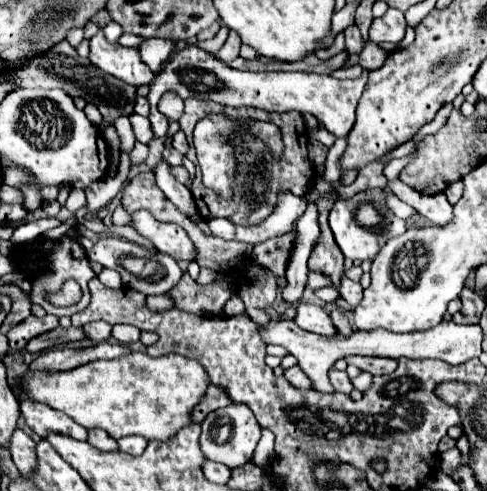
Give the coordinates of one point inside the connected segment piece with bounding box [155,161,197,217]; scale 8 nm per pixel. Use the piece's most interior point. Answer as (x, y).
(180, 196)

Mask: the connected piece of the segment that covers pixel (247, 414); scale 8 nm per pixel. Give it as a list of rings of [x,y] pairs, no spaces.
[[[231,403],[229,407],[209,413],[205,417],[205,421],[201,423],[201,427],[203,427],[201,449],[203,449],[205,457],[209,461],[219,461],[231,469],[245,465],[253,457],[253,451],[261,437],[261,427],[259,427],[253,411],[249,411],[249,407],[245,407],[245,403]]]

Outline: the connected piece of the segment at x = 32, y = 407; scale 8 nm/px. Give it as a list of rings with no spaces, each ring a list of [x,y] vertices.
[[[23,399],[19,407],[21,407],[21,413],[23,413],[27,425],[41,439],[49,431],[59,431],[59,433],[65,433],[65,435],[69,435],[73,439],[79,439],[79,441],[87,439],[87,429],[81,427],[79,423],[73,423],[73,419],[69,419],[61,411],[53,411],[51,407],[45,407],[43,403],[33,403],[31,399]]]

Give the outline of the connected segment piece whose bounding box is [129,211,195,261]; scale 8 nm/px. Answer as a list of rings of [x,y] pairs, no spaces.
[[[149,211],[131,213],[129,227],[133,227],[141,237],[149,239],[159,253],[167,253],[173,259],[195,259],[195,247],[183,227],[175,223],[161,223],[149,215]]]

